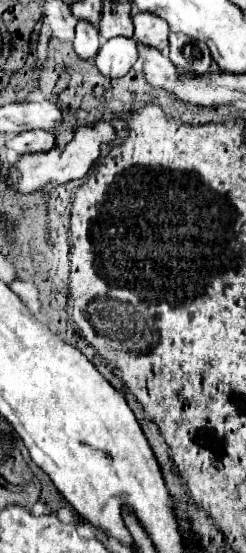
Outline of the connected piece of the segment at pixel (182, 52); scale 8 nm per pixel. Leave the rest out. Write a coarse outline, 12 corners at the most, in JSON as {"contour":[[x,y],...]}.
{"contour":[[170,32],[168,58],[180,72],[204,74],[206,44]]}

